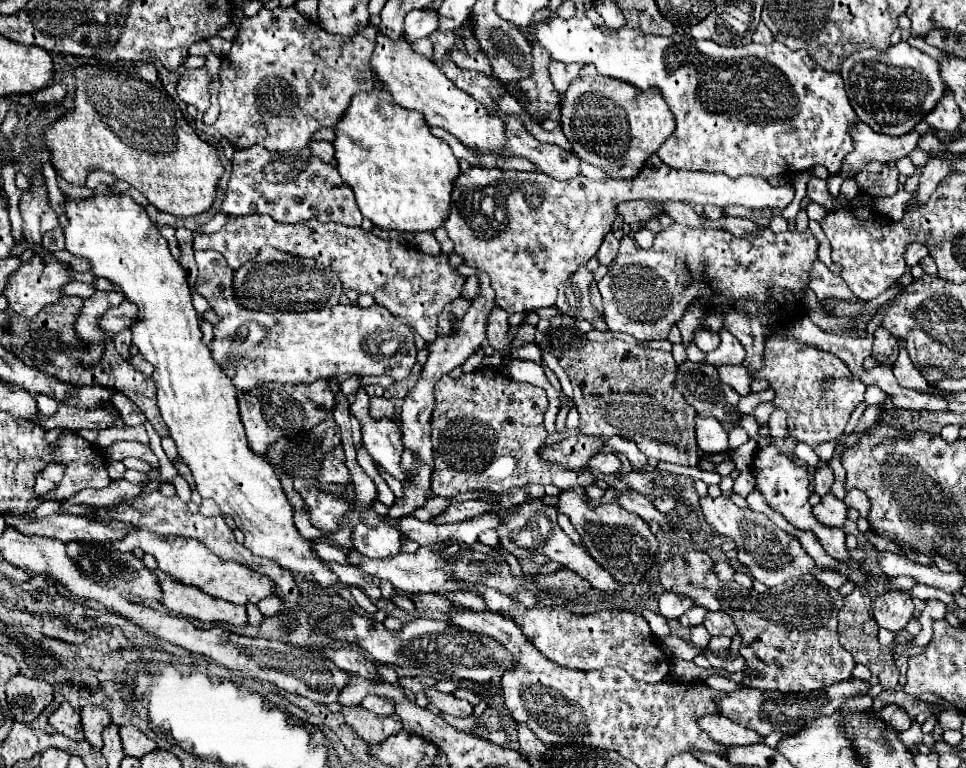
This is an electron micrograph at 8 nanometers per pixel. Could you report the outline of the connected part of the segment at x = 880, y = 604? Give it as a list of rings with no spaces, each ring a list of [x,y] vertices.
[[[888,592],[874,600],[872,616],[878,622],[880,628],[886,628],[890,632],[900,632],[906,628],[914,612],[914,602],[904,592]]]

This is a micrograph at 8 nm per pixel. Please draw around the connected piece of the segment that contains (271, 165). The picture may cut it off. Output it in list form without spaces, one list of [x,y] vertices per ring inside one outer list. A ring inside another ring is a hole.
[[[262,146],[236,150],[222,212],[232,216],[268,214],[284,224],[318,220],[360,226],[362,222],[360,208],[356,208],[356,200],[352,190],[348,190],[348,184],[340,180],[340,174],[332,164],[316,160],[308,146],[304,150],[292,152],[268,152]],[[236,156],[256,156],[256,160],[236,160]]]

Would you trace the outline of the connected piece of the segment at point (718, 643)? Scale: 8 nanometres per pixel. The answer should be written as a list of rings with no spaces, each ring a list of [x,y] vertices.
[[[722,636],[712,638],[710,644],[708,644],[708,650],[714,652],[714,654],[722,654],[722,652],[726,652],[728,648],[730,648],[730,638],[722,638]]]

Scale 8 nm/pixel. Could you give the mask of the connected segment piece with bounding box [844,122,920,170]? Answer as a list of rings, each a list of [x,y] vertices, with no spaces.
[[[858,122],[856,128],[852,128],[852,138],[854,138],[854,152],[846,156],[844,168],[860,170],[872,160],[890,162],[908,156],[916,148],[920,134],[908,132],[904,136],[886,136],[874,132],[864,122]]]

